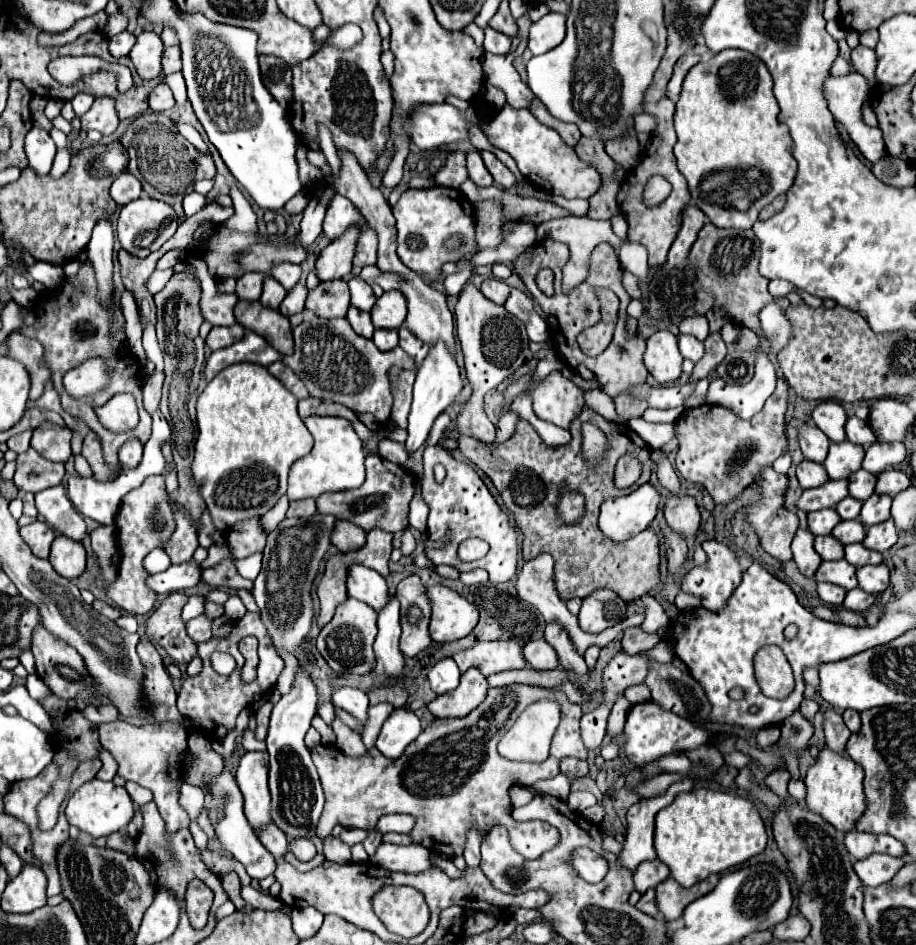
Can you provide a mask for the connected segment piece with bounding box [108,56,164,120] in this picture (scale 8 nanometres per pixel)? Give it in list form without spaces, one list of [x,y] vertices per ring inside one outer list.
[[[128,56],[122,58],[122,64],[130,68],[133,76],[133,86],[126,94],[120,94],[118,90],[108,92],[108,96],[114,96],[114,98],[116,98],[116,108],[118,108],[120,120],[124,120],[124,118],[134,118],[134,116],[144,114],[144,112],[148,110],[148,96],[150,96],[150,92],[152,92],[160,82],[164,82],[164,76],[162,76],[162,74],[160,74],[158,78],[154,78],[154,80],[141,79]]]

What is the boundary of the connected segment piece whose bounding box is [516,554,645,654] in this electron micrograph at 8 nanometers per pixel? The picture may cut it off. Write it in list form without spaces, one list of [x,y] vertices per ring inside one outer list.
[[[540,554],[540,556],[536,556],[534,560],[528,560],[528,562],[522,566],[520,574],[518,574],[516,590],[518,590],[518,596],[520,596],[522,600],[526,600],[528,604],[532,604],[532,606],[544,616],[546,622],[552,622],[552,620],[560,622],[560,624],[568,630],[568,634],[570,634],[570,638],[572,638],[572,642],[576,644],[576,648],[578,648],[580,654],[584,654],[584,650],[586,650],[588,646],[592,646],[592,644],[604,648],[604,646],[606,646],[608,642],[612,642],[619,633],[625,631],[624,629],[639,626],[644,621],[644,613],[635,613],[628,619],[625,618],[622,620],[622,624],[618,624],[618,626],[614,626],[614,628],[608,628],[608,630],[604,630],[604,632],[600,632],[600,634],[586,634],[584,630],[580,630],[578,618],[572,616],[572,614],[568,612],[566,604],[560,600],[560,596],[558,596],[558,592],[556,592],[556,586],[554,586],[554,572],[552,572],[552,570],[554,570],[554,558],[552,558],[550,554]]]

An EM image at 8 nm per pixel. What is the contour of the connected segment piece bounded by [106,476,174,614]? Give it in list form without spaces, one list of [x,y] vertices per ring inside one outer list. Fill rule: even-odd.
[[[148,476],[140,488],[130,490],[116,516],[116,536],[118,536],[118,548],[120,548],[120,566],[118,566],[118,578],[116,582],[106,586],[106,594],[110,600],[116,602],[116,606],[128,614],[146,614],[152,610],[156,594],[148,590],[146,578],[148,572],[142,566],[144,556],[154,550],[162,548],[162,542],[170,538],[170,530],[164,526],[174,526],[172,508],[168,504],[168,492],[164,486],[162,476]]]

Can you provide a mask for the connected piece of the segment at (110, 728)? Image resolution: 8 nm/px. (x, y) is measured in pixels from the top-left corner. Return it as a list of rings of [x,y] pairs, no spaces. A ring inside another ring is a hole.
[[[114,720],[108,724],[98,724],[98,734],[100,734],[100,744],[106,750],[110,750],[110,754],[118,762],[118,776],[152,790],[158,812],[166,822],[166,830],[178,832],[180,828],[188,828],[190,816],[178,802],[180,782],[170,772],[170,762],[168,762],[172,754],[180,754],[184,750],[188,732],[182,726],[172,722],[162,722],[162,724],[150,722],[144,726],[134,726],[134,724],[128,724],[126,720]]]

